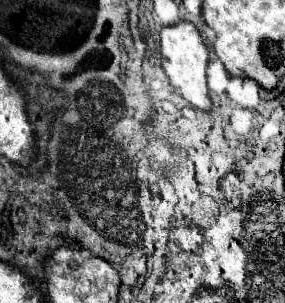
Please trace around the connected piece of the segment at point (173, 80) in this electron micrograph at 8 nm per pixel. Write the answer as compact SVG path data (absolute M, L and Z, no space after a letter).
M180 20L178 24L164 26L160 30L160 52L162 52L162 68L166 76L170 78L170 84L196 108L210 110L210 98L208 98L208 86L206 86L206 64L208 64L208 50L194 28L194 24Z

